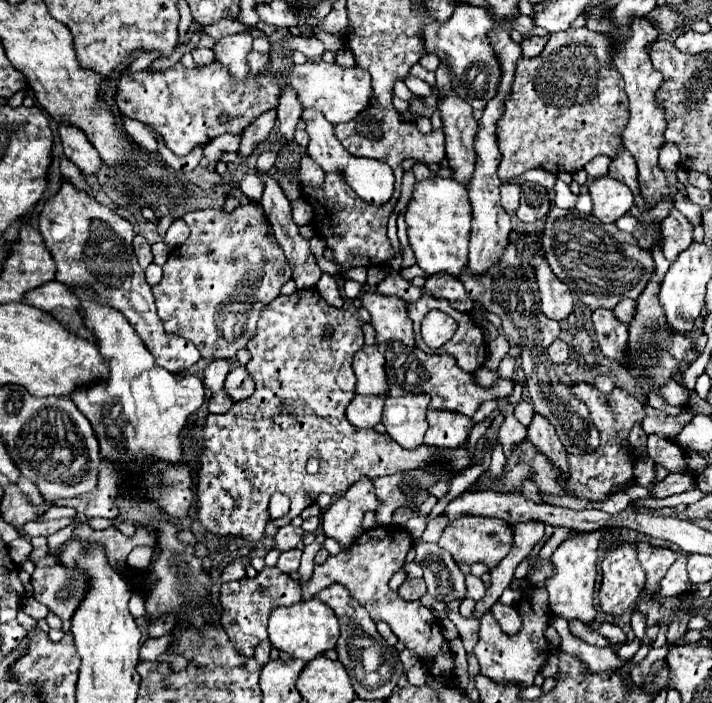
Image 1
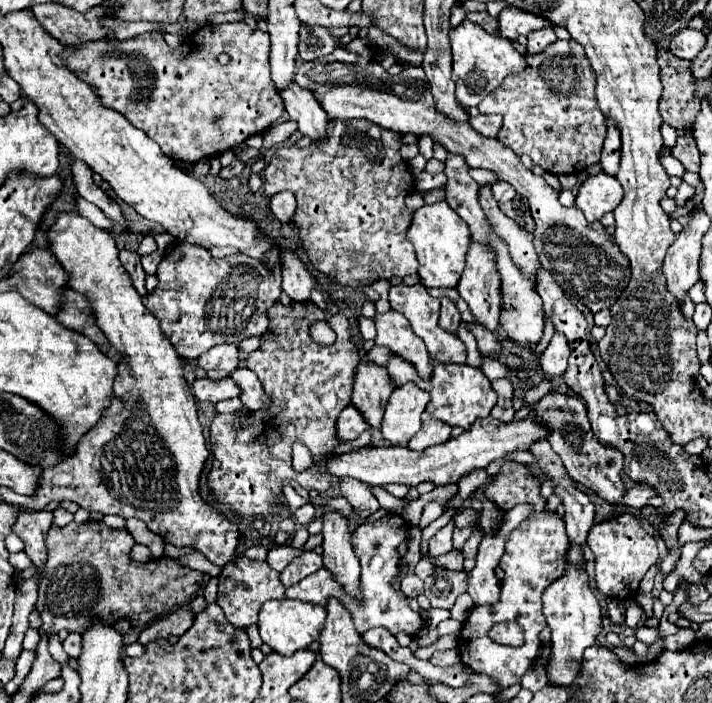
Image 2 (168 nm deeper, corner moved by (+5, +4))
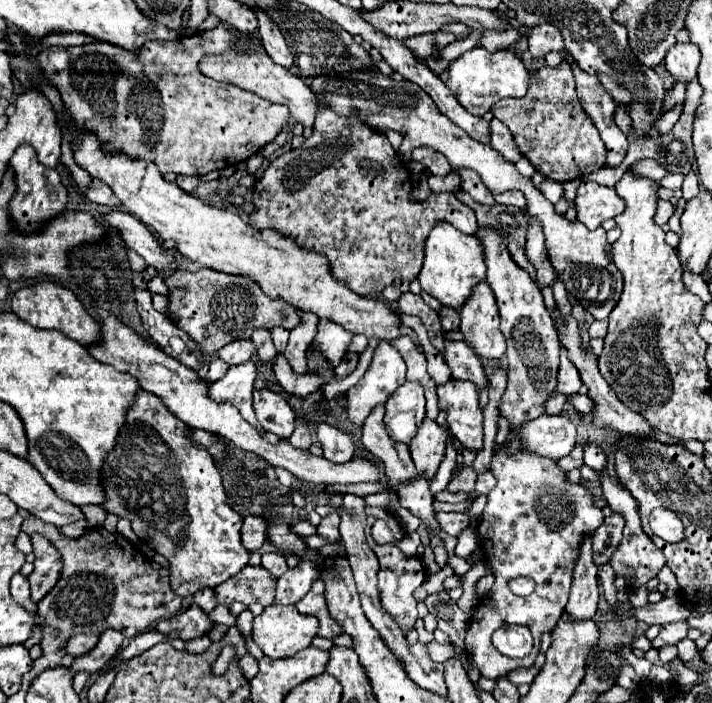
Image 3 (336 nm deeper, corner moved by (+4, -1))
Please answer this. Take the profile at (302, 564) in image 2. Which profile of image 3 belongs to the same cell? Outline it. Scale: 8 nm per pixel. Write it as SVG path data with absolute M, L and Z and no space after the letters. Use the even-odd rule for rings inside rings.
M300 561L294 569L288 569L282 577L278 577L276 585L276 603L280 605L296 605L316 581L318 569L308 561Z

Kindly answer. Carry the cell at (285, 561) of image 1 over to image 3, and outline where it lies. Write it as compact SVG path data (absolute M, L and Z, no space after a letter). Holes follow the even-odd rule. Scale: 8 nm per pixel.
M264 553L260 565L262 565L266 571L270 571L274 577L280 577L284 571L288 571L286 559L284 559L282 553Z

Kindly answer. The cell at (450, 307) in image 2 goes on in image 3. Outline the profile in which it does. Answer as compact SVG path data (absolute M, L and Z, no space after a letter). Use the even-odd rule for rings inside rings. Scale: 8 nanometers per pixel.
M446 341L446 363L452 371L452 375L460 381L472 381L478 391L486 389L486 373L482 367L482 361L472 353L472 349L468 351L464 343L454 343L454 341Z

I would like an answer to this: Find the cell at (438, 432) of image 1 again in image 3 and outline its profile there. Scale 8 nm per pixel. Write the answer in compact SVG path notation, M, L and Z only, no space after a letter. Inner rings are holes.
M424 419L418 433L410 441L410 453L418 473L426 473L428 481L434 479L438 465L444 459L444 447L446 431L436 421Z

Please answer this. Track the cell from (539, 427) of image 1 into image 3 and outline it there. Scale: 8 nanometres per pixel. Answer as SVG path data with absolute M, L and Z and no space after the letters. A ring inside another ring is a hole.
M584 537L580 545L580 557L574 565L574 581L570 589L570 601L566 605L566 617L570 621L592 619L598 597L598 569L592 561L592 541L590 537Z

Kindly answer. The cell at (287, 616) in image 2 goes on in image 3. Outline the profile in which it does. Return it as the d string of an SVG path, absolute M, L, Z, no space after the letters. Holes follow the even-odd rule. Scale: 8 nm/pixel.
M270 605L254 617L252 639L270 659L294 657L312 643L316 635L316 619L304 617L292 605Z

